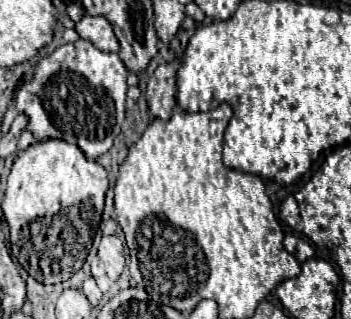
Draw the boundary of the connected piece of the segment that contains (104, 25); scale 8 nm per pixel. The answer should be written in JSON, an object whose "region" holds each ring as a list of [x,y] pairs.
{"region":[[[84,16],[76,24],[76,32],[80,34],[80,38],[92,42],[102,52],[118,52],[120,50],[118,38],[114,36],[110,22],[102,16]]]}

